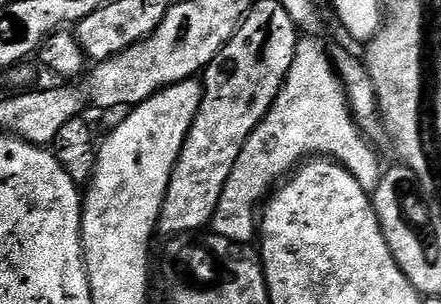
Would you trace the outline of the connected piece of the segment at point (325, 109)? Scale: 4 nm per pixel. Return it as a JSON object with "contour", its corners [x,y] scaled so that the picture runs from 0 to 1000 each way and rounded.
{"contour":[[[689,118],[664,181],[664,220],[655,220],[655,247],[605,375],[583,405],[574,444],[556,457],[556,484],[546,484],[546,510],[537,510],[537,536],[528,536],[528,563],[519,563],[519,589],[510,589],[510,615],[501,628],[501,655],[492,668],[492,694],[483,694],[483,720],[474,743],[476,763],[501,786],[519,786],[528,799],[567,806],[585,783],[592,678],[615,645],[619,625],[667,559],[698,523],[739,516],[778,543],[819,602],[819,628],[850,635],[864,615],[864,589],[873,543],[859,533],[850,490],[839,477],[805,405],[787,332],[785,299],[744,164],[712,118]]]}

